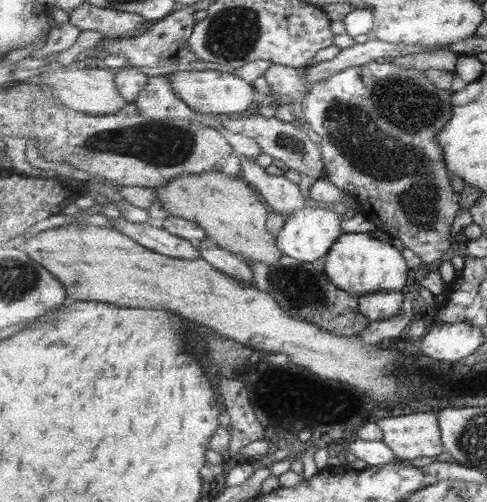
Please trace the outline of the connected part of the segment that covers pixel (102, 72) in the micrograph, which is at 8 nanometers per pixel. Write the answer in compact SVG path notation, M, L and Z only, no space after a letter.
M73 62L66 66L50 67L37 75L34 80L39 84L50 86L57 100L68 108L88 115L106 116L116 114L128 106L128 102L116 86L116 75L117 73L110 71L110 68L77 68Z

